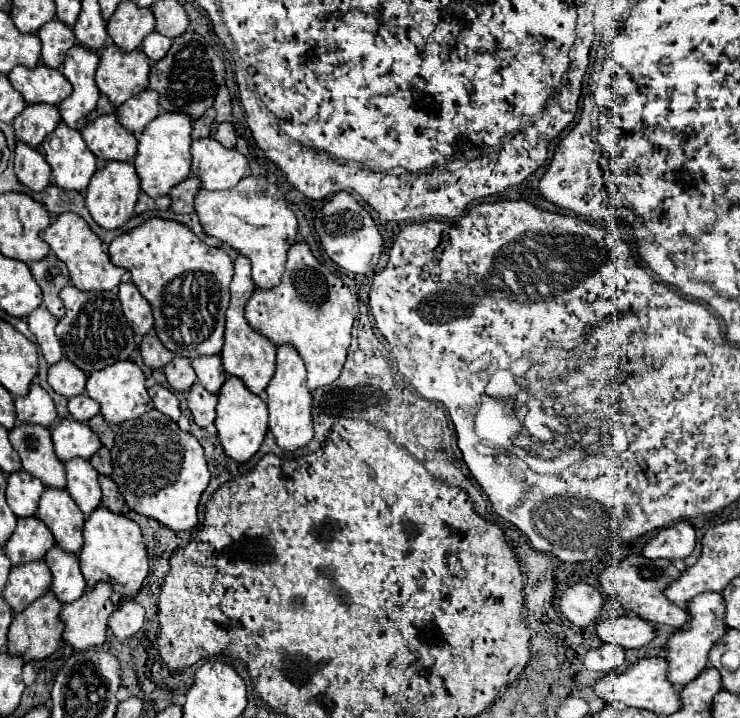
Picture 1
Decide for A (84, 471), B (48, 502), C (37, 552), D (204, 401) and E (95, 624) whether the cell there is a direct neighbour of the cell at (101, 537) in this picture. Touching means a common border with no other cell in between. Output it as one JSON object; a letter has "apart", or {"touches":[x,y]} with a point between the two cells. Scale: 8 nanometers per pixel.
{"A":{"touches":[92,511]},"B":{"touches":[82,536]},"C":"apart","D":"apart","E":{"touches":[111,590]}}

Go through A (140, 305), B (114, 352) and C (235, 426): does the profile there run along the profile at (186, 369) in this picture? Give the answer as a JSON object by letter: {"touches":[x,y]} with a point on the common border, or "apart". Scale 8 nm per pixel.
{"A":"apart","B":"apart","C":"apart"}

